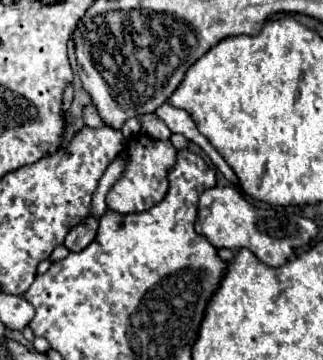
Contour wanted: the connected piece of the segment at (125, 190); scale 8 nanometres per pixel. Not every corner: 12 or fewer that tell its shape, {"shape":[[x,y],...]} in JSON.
{"shape":[[138,134],[110,188],[114,212],[142,212],[168,192],[170,140]]}

